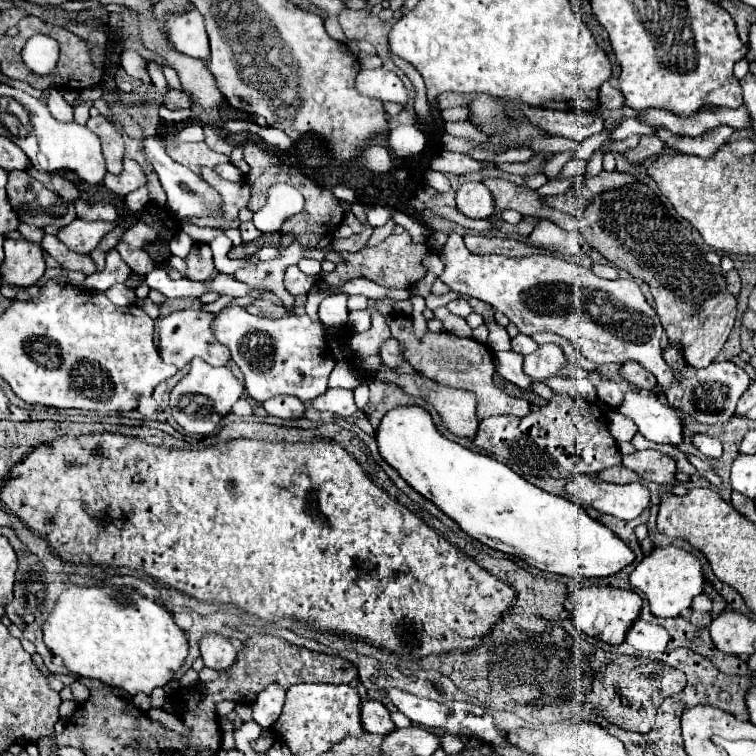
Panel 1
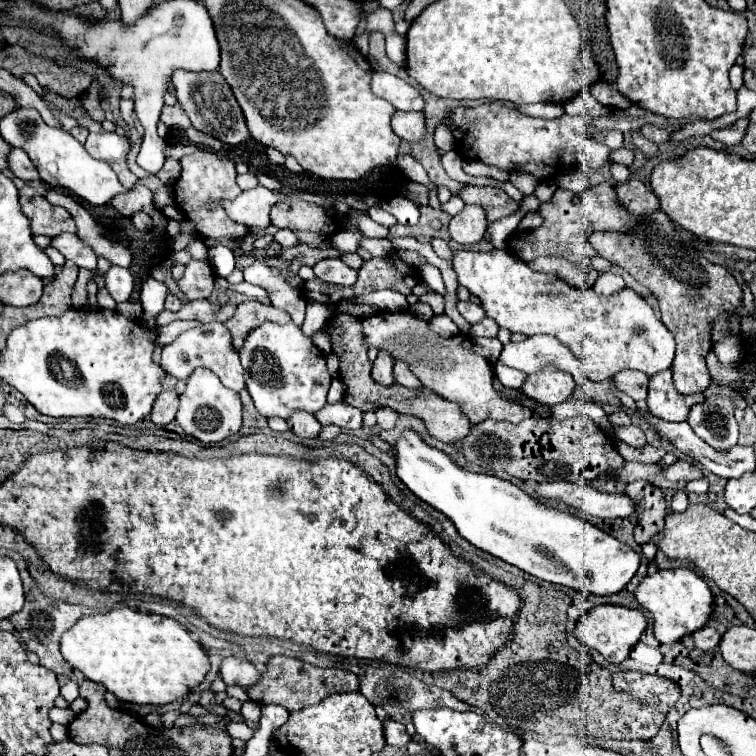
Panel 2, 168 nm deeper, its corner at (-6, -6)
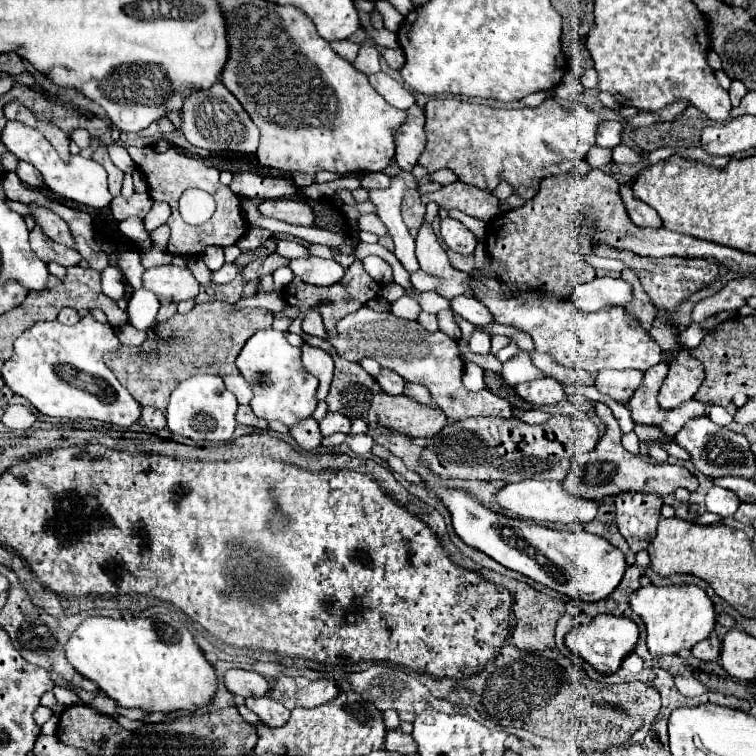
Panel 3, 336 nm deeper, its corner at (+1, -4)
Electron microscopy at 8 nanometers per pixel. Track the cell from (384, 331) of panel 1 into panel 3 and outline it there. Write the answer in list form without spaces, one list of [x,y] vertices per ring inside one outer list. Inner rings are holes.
[[[383,370],[377,378],[375,378],[377,382],[379,382],[379,386],[387,392],[387,394],[391,394],[391,396],[397,396],[397,394],[403,394],[403,388],[405,388],[405,380],[401,378],[401,376],[397,376],[397,374],[393,374],[391,370]]]

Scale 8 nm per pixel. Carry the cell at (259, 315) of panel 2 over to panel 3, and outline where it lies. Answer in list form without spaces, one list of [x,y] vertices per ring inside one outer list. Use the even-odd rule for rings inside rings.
[[[211,300],[195,304],[187,314],[175,314],[163,324],[155,324],[143,344],[119,346],[113,354],[105,354],[107,366],[113,370],[117,380],[131,392],[141,406],[153,406],[165,410],[173,388],[195,374],[229,376],[239,374],[235,358],[243,344],[259,330],[271,328],[273,314],[263,308],[231,310],[231,304]]]

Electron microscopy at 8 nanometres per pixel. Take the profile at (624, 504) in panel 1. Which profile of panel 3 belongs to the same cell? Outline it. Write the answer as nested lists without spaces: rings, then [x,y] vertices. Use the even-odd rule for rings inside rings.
[[[521,480],[521,482],[513,482],[513,484],[505,484],[497,494],[495,494],[495,502],[507,510],[511,516],[517,516],[521,520],[533,520],[533,522],[561,522],[561,524],[587,524],[595,518],[597,514],[597,502],[593,500],[583,500],[583,498],[575,498],[569,496],[561,482],[555,480]]]

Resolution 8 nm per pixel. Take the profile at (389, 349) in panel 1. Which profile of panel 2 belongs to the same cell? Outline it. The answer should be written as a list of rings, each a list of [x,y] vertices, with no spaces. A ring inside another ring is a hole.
[[[396,360],[396,364],[394,364],[394,378],[398,384],[402,384],[406,388],[422,388],[420,380],[416,380],[416,376],[410,372],[408,364],[404,364],[400,360]]]

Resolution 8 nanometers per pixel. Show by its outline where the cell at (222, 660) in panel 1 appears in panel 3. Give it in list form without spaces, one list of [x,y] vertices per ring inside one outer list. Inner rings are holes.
[[[229,670],[225,674],[225,686],[229,692],[239,694],[243,698],[261,698],[271,692],[271,684],[261,674],[247,670]]]

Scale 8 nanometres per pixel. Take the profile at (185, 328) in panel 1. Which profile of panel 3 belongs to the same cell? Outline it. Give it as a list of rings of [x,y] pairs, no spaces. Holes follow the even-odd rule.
[[[241,374],[237,376],[225,376],[225,386],[235,394],[239,404],[249,404],[253,398],[253,390],[249,386],[249,382],[245,382],[245,378]]]

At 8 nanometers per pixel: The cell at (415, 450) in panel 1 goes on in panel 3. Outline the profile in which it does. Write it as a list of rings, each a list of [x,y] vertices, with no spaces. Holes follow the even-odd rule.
[[[435,488],[437,496],[449,508],[457,536],[471,548],[487,554],[509,570],[515,570],[559,594],[581,602],[607,598],[625,574],[625,556],[605,538],[589,532],[561,532],[537,526],[529,520],[513,520],[495,514],[463,490]]]

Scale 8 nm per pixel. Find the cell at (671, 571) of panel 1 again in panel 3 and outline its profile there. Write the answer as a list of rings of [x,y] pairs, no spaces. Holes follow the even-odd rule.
[[[641,586],[631,594],[631,610],[641,616],[647,628],[647,648],[653,656],[679,654],[705,640],[715,628],[715,610],[699,586]]]

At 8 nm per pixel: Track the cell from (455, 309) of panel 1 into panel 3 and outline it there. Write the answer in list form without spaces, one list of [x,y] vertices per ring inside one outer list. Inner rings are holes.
[[[459,296],[455,300],[451,300],[451,308],[455,314],[463,316],[467,322],[475,324],[475,326],[487,326],[493,324],[493,314],[477,300],[477,298],[467,298],[467,296]]]

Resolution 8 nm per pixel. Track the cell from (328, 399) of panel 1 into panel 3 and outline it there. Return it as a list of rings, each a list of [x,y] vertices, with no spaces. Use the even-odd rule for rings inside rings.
[[[327,412],[327,416],[319,422],[319,428],[321,428],[321,434],[323,436],[331,436],[335,432],[345,432],[349,434],[351,430],[351,420],[345,418],[343,414],[339,412]]]

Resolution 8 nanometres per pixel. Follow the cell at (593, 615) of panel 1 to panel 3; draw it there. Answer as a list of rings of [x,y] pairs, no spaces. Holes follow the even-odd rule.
[[[599,614],[589,626],[577,626],[567,634],[567,646],[585,662],[589,662],[599,674],[613,674],[619,670],[621,662],[633,652],[639,640],[639,628],[629,618],[619,618],[613,614]]]

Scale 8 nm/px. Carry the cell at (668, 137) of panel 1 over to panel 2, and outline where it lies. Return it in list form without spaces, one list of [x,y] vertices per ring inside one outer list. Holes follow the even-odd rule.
[[[742,118],[742,120],[736,120],[734,124],[726,126],[726,128],[720,128],[720,130],[712,130],[712,140],[716,142],[722,142],[726,146],[736,146],[742,142],[744,138],[744,132],[746,132],[746,126],[748,126],[748,118]]]

